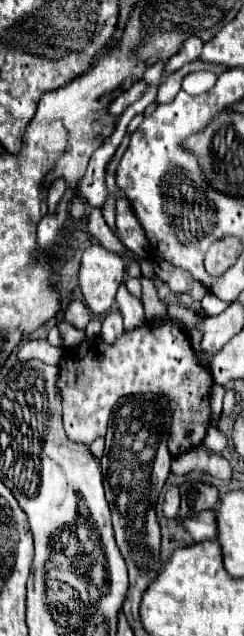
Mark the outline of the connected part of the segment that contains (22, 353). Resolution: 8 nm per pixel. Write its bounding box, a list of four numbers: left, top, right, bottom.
[17,338,65,366]

